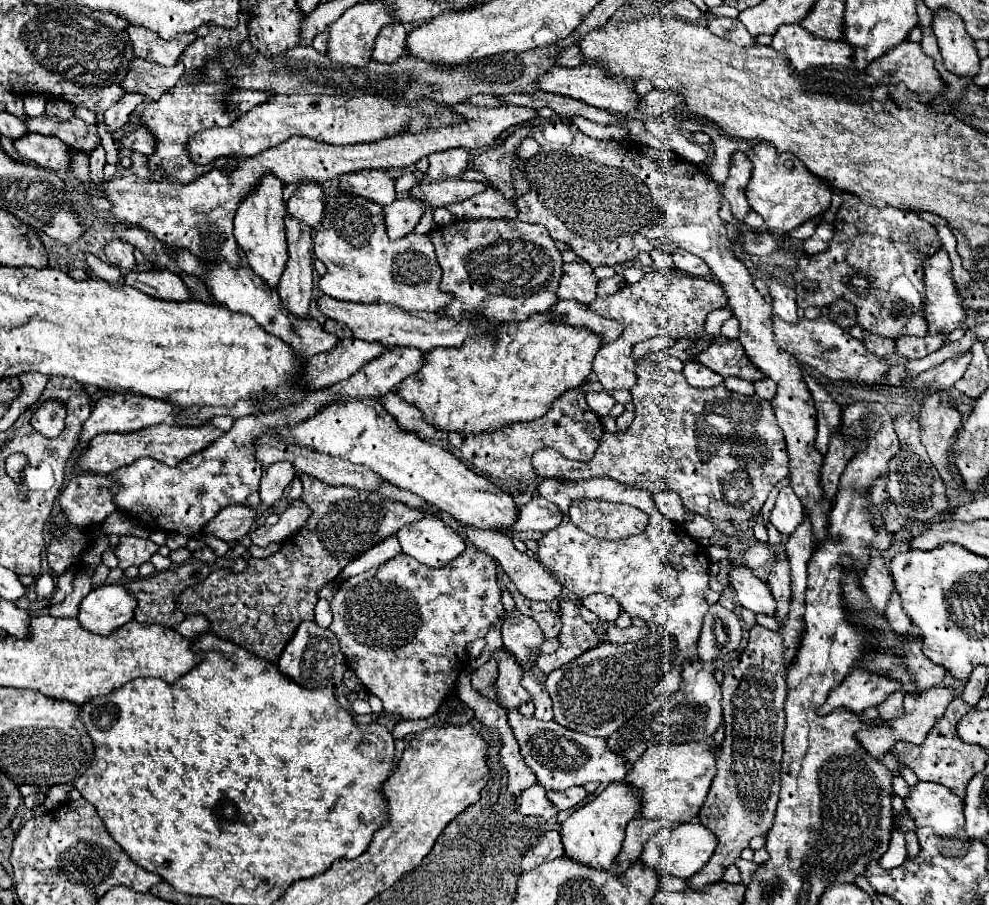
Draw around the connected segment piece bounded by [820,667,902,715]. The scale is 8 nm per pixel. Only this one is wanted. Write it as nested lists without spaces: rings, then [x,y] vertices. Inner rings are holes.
[[[858,667],[850,675],[846,675],[838,689],[828,695],[826,705],[820,707],[820,713],[826,715],[836,707],[846,707],[860,713],[866,707],[880,705],[892,691],[898,689],[902,689],[900,681]]]

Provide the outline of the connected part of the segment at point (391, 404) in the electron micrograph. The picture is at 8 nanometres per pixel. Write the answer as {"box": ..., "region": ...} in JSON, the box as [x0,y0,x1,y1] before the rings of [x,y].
{"box":[380,389,602,481],"region":[[[570,389],[564,395],[560,395],[552,403],[550,411],[544,417],[540,417],[532,423],[526,423],[526,425],[524,423],[510,425],[510,427],[504,427],[504,431],[494,431],[490,435],[466,435],[466,433],[442,431],[430,423],[424,423],[422,413],[414,405],[408,405],[402,399],[398,399],[396,393],[380,397],[380,403],[386,407],[386,411],[392,411],[392,415],[398,419],[398,423],[404,431],[418,433],[426,441],[428,439],[446,439],[450,445],[460,449],[462,457],[468,463],[472,463],[472,469],[476,469],[478,473],[482,473],[486,477],[494,477],[494,479],[536,481],[538,475],[532,467],[532,455],[546,447],[556,449],[566,459],[588,461],[588,459],[592,459],[594,451],[598,449],[598,441],[602,437],[600,417],[590,411],[590,407],[586,405],[584,393],[580,393],[578,389],[576,391]]]}

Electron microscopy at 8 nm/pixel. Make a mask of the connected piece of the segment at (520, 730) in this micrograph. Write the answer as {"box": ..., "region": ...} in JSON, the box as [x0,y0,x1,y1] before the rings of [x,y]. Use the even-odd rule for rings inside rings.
{"box":[508,709,626,791],"region":[[[510,709],[508,719],[520,745],[520,755],[534,771],[538,785],[542,785],[546,791],[566,791],[572,785],[586,785],[588,781],[608,785],[626,777],[626,765],[622,763],[622,757],[614,755],[604,745],[604,737],[576,733],[572,729],[560,727],[556,721],[540,721],[534,715],[524,717],[518,709]]]}

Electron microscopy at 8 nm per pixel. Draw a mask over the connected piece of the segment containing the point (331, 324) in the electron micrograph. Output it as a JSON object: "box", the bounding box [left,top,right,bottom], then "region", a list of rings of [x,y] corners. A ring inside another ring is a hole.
{"box":[324,319,352,339],"region":[[[326,319],[324,329],[326,329],[328,333],[332,333],[332,335],[340,337],[340,339],[344,339],[344,337],[352,337],[352,331],[350,331],[346,325],[342,325],[342,323],[334,321],[334,319]]]}

